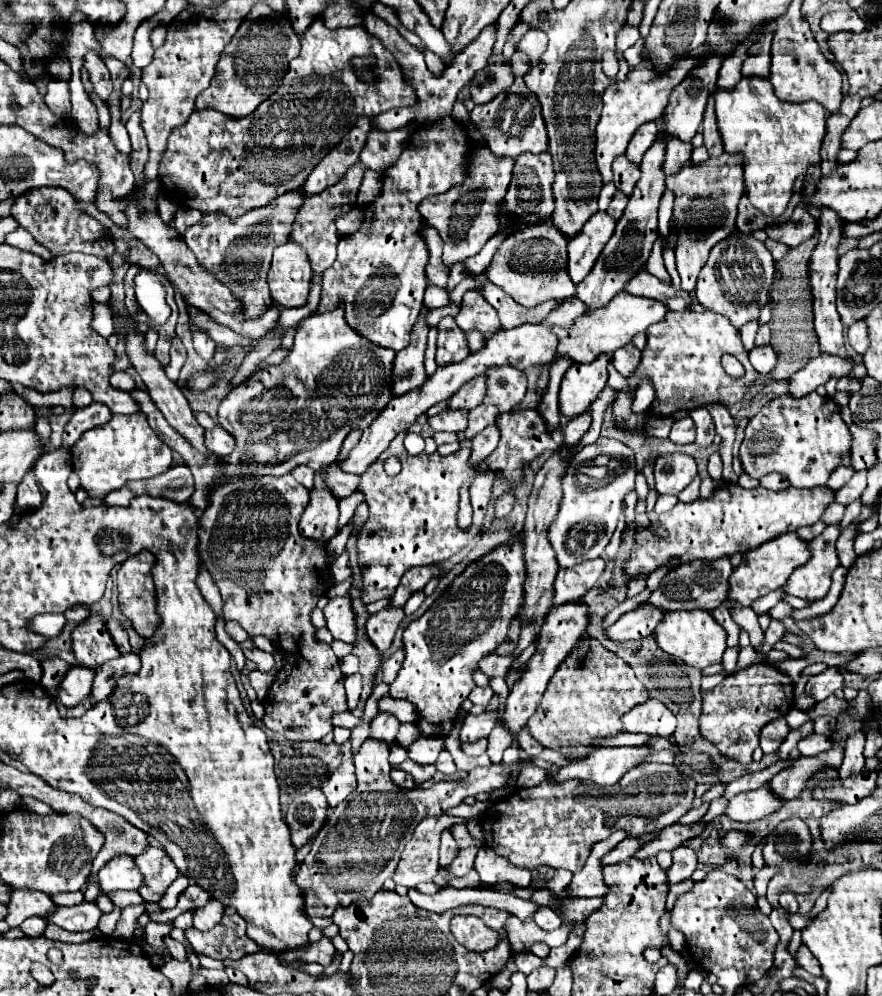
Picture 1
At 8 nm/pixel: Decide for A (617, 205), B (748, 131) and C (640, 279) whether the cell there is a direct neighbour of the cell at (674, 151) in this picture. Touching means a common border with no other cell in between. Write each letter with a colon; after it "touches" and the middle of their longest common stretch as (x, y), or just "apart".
A: apart
B: apart
C: apart

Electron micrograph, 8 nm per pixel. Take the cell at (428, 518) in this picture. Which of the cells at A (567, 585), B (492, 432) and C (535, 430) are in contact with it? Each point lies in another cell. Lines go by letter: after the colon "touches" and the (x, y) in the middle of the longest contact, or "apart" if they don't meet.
A: apart
B: touches (469, 455)
C: touches (486, 469)

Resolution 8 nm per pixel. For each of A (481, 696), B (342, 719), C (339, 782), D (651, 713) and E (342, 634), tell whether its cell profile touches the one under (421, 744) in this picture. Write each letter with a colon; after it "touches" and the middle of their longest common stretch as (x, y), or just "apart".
A: apart
B: apart
C: apart
D: apart
E: apart

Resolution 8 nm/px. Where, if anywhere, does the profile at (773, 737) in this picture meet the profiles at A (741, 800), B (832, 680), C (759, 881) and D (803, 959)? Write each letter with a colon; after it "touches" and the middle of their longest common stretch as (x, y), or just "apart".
A: apart
B: apart
C: apart
D: apart

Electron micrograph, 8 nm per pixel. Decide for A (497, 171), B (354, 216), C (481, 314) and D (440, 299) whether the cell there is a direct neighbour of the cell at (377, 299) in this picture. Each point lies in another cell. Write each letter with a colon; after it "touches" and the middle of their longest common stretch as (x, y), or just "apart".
A: touches (444, 192)
B: touches (358, 228)
C: apart
D: touches (423, 294)

